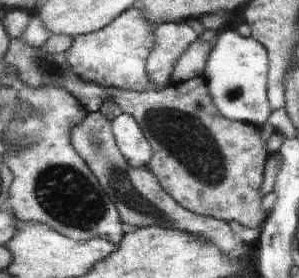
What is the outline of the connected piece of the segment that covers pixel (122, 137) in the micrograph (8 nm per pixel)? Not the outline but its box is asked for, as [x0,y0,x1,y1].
[112,113,153,169]

